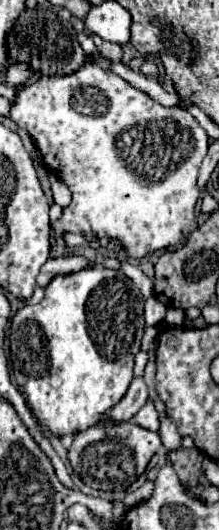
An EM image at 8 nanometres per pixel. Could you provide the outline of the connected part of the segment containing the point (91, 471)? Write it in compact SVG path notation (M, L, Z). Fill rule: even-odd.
M101 421L95 427L89 427L75 435L75 441L69 449L69 463L73 473L93 489L101 491L125 491L147 467L149 459L161 447L159 433L143 429L135 423L113 423Z

